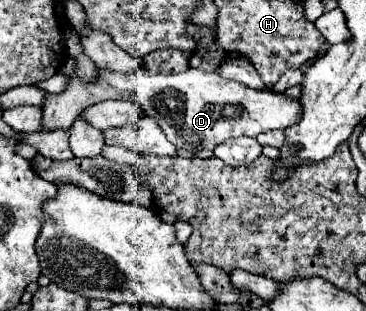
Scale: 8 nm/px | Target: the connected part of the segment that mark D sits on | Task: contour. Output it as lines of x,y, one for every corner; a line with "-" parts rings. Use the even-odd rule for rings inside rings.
68,57
60,67
60,73
68,75
68,87
52,95
48,93
44,99
44,131
64,129
68,131
82,109
106,101
106,99
126,99
136,103
144,115
152,117
168,141
176,149
188,149
196,153
198,149
214,149
218,143
230,137
256,137
260,133
272,129
284,129
298,123
300,117
300,103
296,99
286,99
274,91
254,91
238,81
230,81
220,77
218,73
206,73
200,69
188,69
184,73
150,73
150,71
132,71
132,73
118,73
98,69
98,77
92,83
86,83
76,73
76,61
-
266,103
266,109
260,105

